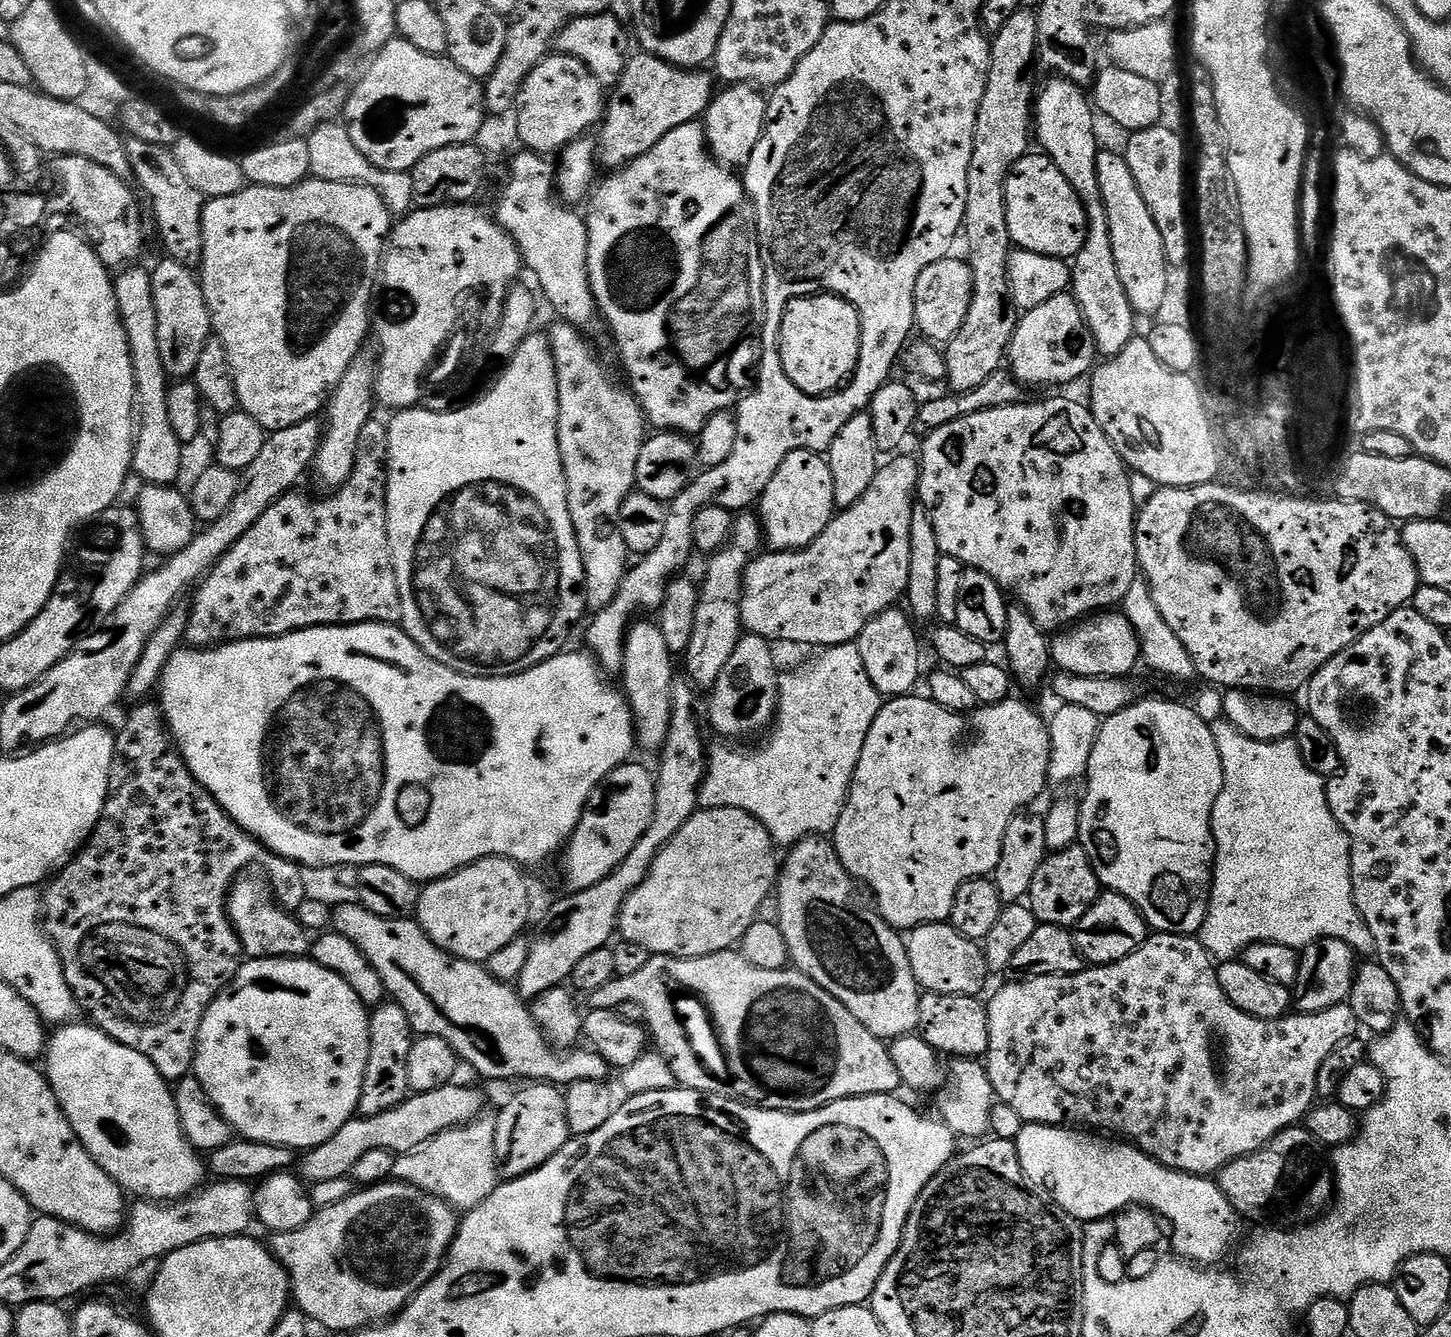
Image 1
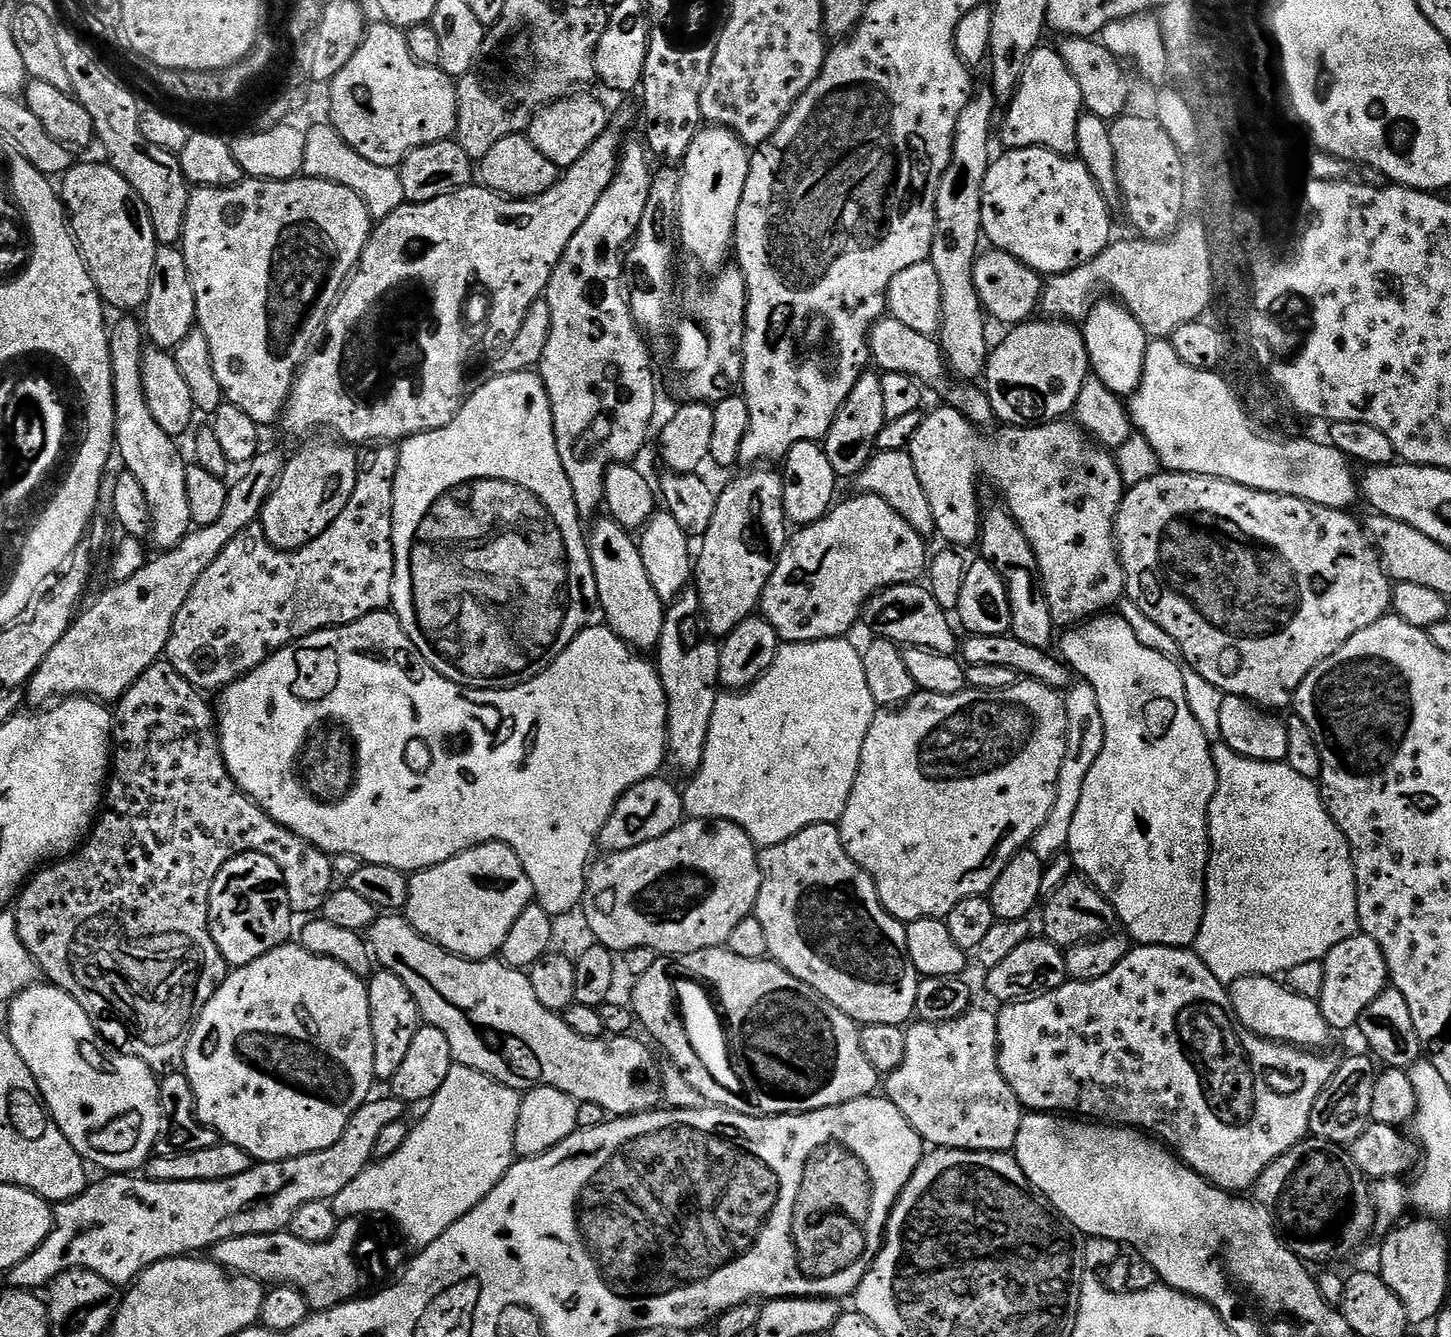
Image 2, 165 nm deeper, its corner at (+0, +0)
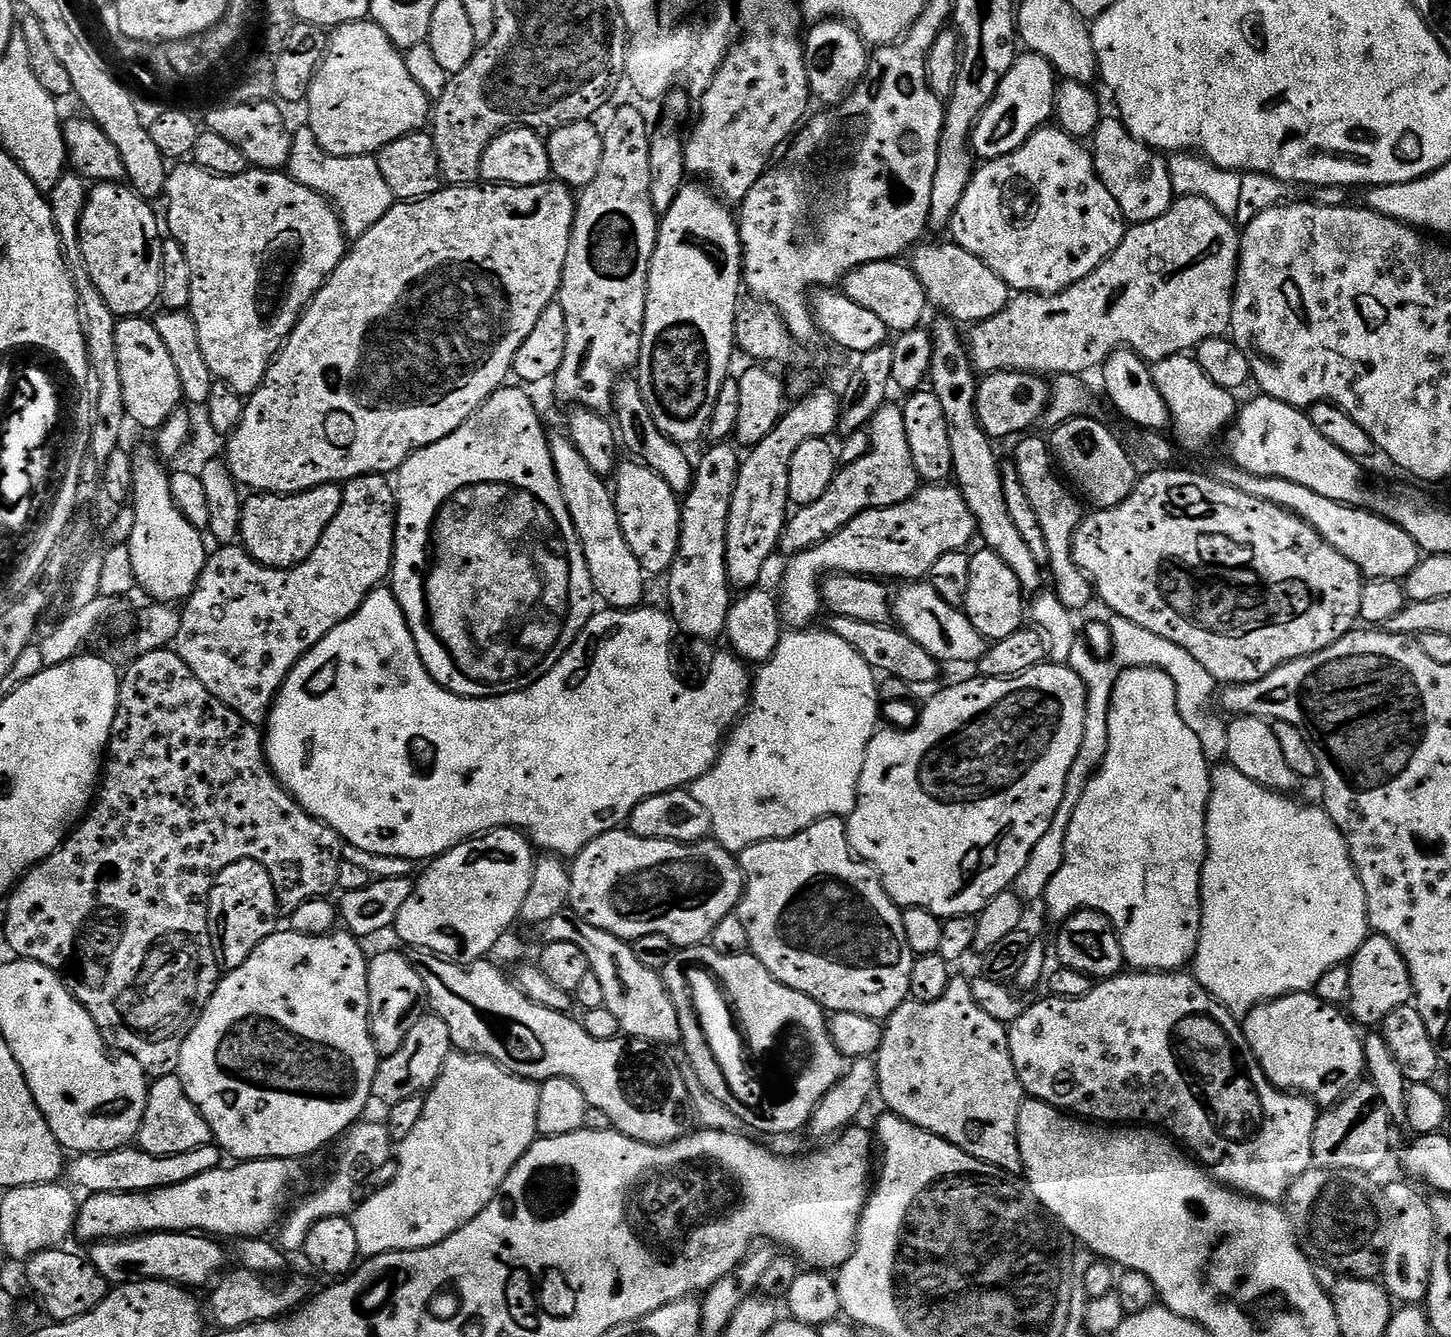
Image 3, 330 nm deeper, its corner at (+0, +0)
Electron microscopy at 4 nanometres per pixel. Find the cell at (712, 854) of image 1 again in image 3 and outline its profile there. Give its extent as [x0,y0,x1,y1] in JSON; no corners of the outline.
[568,830,744,949]

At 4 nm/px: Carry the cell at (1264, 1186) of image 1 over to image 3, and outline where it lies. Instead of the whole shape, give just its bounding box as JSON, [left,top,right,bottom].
[1282,1167,1390,1280]

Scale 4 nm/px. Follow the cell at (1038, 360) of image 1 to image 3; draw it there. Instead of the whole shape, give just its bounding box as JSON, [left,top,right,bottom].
[976,372,1050,437]

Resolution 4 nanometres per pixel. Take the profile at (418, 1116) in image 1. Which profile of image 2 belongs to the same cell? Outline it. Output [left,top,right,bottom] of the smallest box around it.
[7,1099,406,1290]

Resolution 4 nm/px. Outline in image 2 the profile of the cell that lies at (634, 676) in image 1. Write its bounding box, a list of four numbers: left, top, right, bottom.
[586,519,665,650]

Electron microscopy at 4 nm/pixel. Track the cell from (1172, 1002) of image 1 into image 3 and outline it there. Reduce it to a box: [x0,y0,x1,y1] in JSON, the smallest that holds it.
[1007,970,1318,1201]

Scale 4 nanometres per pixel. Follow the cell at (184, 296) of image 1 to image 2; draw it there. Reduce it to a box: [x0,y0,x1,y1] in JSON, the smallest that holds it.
[142,247,197,350]

